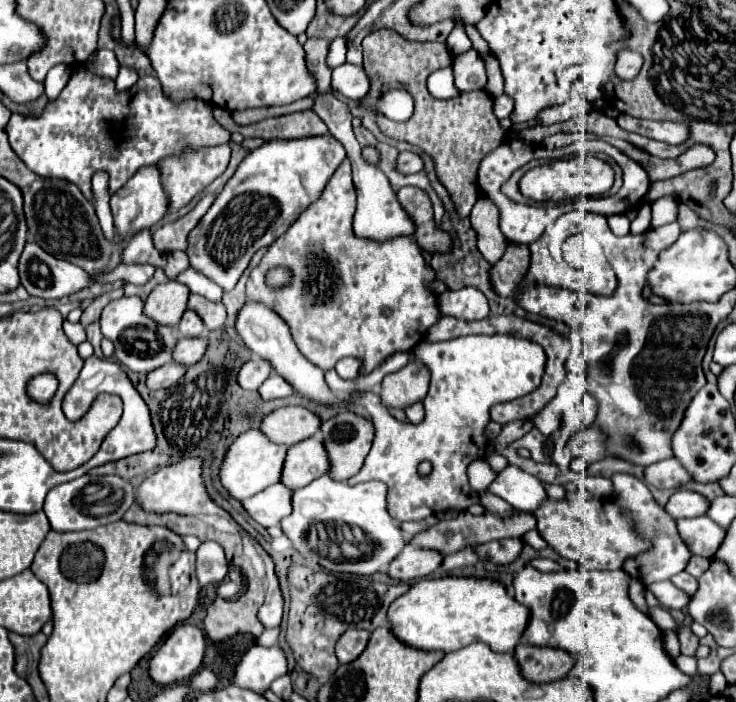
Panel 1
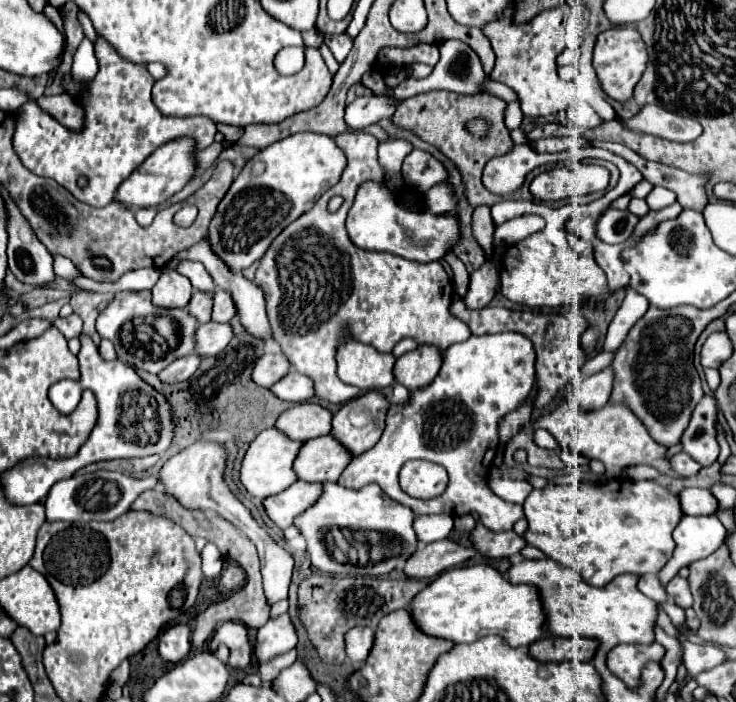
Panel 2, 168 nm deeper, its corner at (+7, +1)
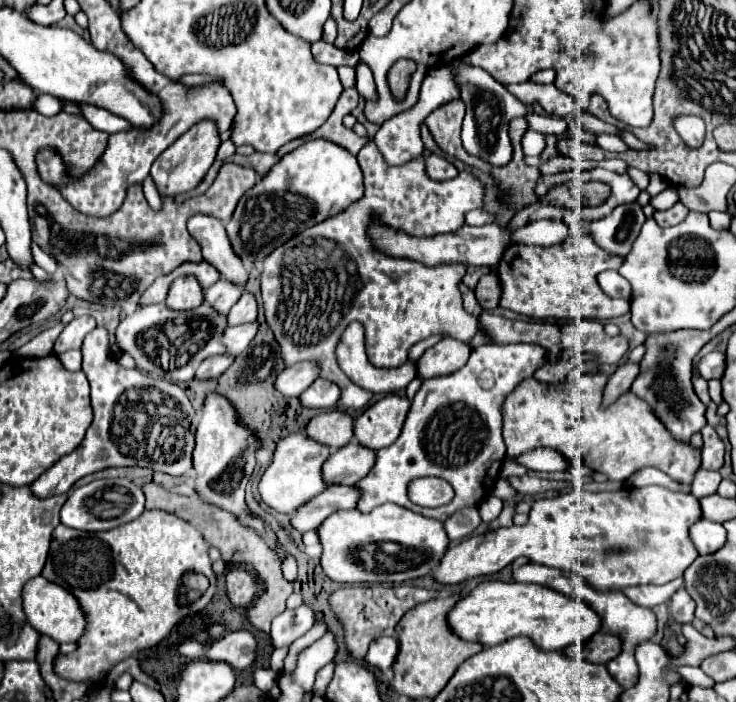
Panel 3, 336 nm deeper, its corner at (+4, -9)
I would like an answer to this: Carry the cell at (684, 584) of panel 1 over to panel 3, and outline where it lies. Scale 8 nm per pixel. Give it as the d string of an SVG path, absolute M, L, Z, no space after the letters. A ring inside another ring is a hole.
M680 589L680 591L676 591L672 595L672 599L670 599L670 613L678 621L678 625L690 623L694 619L694 601L692 601L692 597L684 589Z

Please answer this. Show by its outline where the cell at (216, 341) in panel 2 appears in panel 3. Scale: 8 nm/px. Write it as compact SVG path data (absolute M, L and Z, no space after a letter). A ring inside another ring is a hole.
M246 323L246 325L236 325L236 327L226 327L222 335L222 343L226 347L228 355L240 355L248 343L254 339L258 331L256 323Z

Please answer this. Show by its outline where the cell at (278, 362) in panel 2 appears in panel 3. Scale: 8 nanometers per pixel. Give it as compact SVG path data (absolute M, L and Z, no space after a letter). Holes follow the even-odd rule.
M302 361L280 371L280 375L276 375L274 379L274 387L286 397L298 397L300 391L304 391L304 387L316 381L316 377L316 363Z

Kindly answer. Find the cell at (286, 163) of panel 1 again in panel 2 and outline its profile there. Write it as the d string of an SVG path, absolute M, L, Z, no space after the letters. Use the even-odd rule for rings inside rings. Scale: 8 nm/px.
M295 133L273 143L247 161L239 177L217 207L209 225L213 251L233 269L243 271L259 261L271 241L297 217L307 213L315 201L331 189L345 171L347 157L335 139L321 133Z

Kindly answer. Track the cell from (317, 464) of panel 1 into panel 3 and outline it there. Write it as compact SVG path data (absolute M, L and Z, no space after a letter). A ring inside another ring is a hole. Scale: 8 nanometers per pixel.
M356 441L336 449L322 465L322 477L326 485L354 485L372 467L374 453L358 447Z

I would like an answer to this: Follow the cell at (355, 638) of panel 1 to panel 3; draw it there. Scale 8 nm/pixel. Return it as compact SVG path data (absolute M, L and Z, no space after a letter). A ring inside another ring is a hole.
M380 637L370 643L364 661L372 667L378 667L380 671L386 671L394 663L396 653L398 653L398 641L394 637Z

